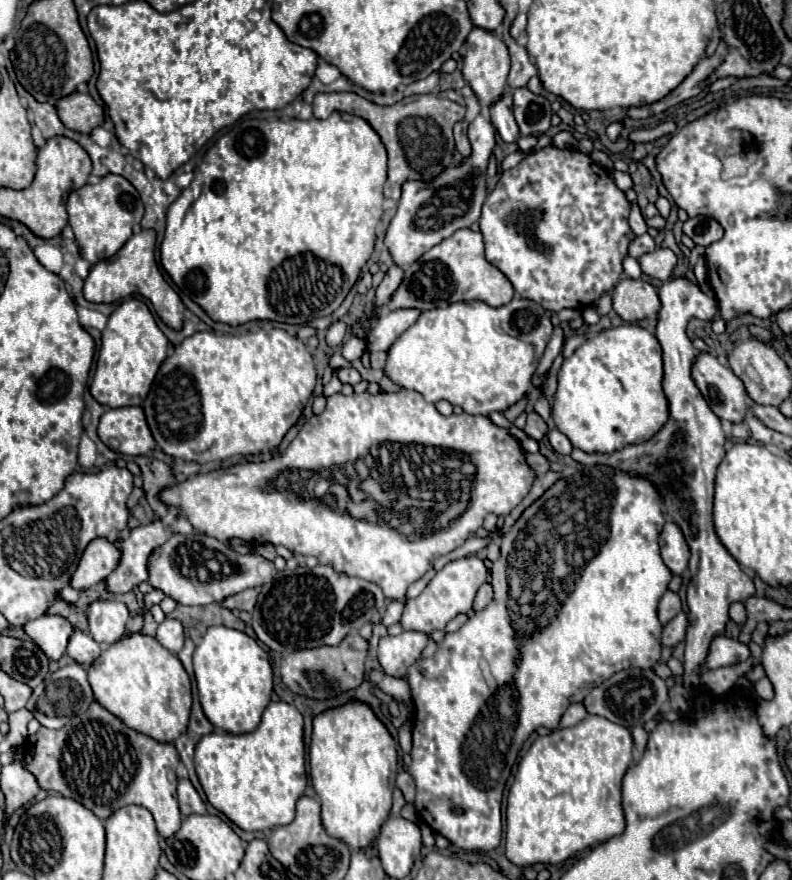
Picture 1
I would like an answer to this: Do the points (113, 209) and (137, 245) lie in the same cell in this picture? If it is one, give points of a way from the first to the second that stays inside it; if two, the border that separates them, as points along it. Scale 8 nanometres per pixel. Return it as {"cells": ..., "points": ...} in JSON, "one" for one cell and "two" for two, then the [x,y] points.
{"cells":"two","points":[[91,264],[113,257],[125,245],[136,229]]}

